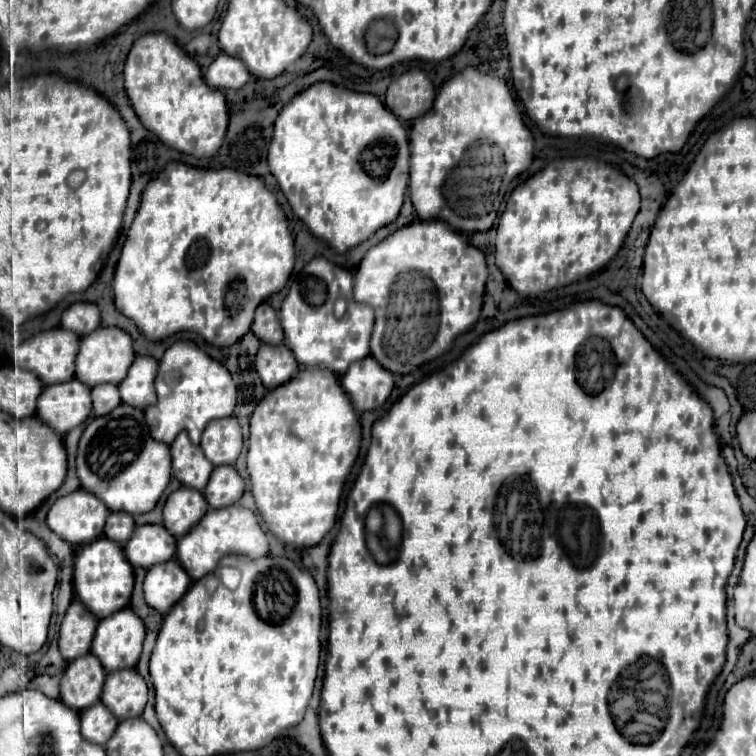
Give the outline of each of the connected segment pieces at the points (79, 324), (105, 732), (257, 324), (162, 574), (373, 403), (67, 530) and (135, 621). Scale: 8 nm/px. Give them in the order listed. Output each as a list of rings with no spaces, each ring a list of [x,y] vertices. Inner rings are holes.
[[[78,302],[72,304],[64,314],[62,314],[62,324],[64,330],[70,330],[78,336],[86,336],[94,332],[100,326],[100,310],[96,304],[86,304]]]
[[[96,702],[96,706],[90,706],[88,710],[80,712],[80,722],[82,722],[84,740],[98,746],[104,746],[118,726],[116,718],[112,718],[112,714],[104,710],[102,702]]]
[[[266,302],[260,304],[258,310],[256,310],[256,318],[254,318],[254,324],[252,324],[252,334],[264,344],[272,344],[272,346],[282,344],[284,332],[280,330],[278,316],[276,316],[274,308],[270,308]]]
[[[174,560],[168,566],[156,566],[156,570],[148,570],[144,580],[146,604],[164,616],[186,594],[190,582],[188,574]]]
[[[372,356],[354,362],[348,368],[348,374],[340,378],[344,392],[348,394],[356,412],[370,412],[380,408],[392,388],[394,388],[394,374],[388,374]]]
[[[76,490],[58,498],[48,512],[48,528],[72,546],[90,544],[102,536],[110,510],[94,494]]]
[[[124,608],[100,620],[90,652],[96,654],[106,672],[134,668],[142,652],[144,636],[144,622],[130,608]]]

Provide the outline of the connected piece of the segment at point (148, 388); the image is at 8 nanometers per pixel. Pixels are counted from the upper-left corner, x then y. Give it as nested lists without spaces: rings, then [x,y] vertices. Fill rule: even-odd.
[[[136,356],[126,380],[118,386],[122,402],[140,410],[156,404],[156,388],[154,388],[156,376],[158,362],[150,356]]]

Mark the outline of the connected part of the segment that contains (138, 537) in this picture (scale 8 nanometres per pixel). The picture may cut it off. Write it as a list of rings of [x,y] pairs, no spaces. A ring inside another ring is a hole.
[[[144,524],[134,530],[134,536],[126,542],[124,554],[134,568],[152,568],[164,564],[176,554],[176,538],[158,524]]]

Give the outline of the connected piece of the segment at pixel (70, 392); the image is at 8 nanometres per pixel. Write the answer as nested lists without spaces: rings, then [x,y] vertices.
[[[80,380],[44,386],[38,402],[38,418],[56,434],[66,436],[72,428],[80,426],[92,412],[90,388]]]

